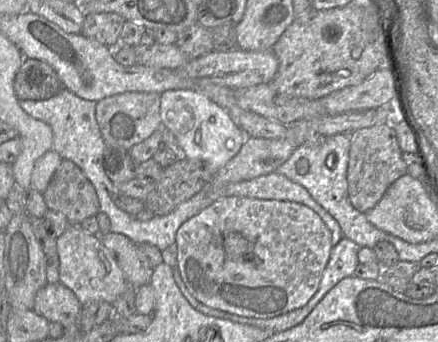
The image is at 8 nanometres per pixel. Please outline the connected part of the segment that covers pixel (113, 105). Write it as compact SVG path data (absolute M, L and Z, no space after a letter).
M125 92L102 100L96 105L96 119L105 144L129 150L149 138L161 126L161 95L156 92Z

